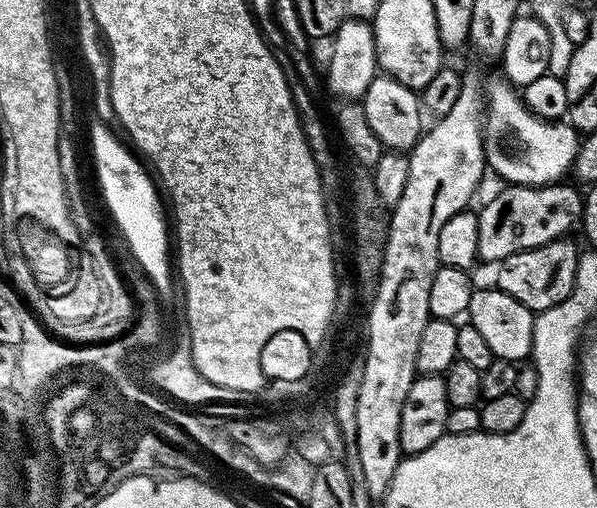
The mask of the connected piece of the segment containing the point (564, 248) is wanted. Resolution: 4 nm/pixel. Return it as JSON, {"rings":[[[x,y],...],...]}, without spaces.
{"rings":[[[564,238],[549,242],[545,246],[509,254],[509,258],[498,261],[499,273],[496,274],[494,283],[502,292],[509,294],[509,298],[517,298],[517,302],[521,302],[521,306],[528,308],[532,314],[544,312],[549,310],[549,306],[557,306],[557,302],[565,302],[565,298],[569,298],[569,294],[573,290],[573,282],[577,278],[577,262],[580,251],[580,245],[575,245],[571,238]]]}

